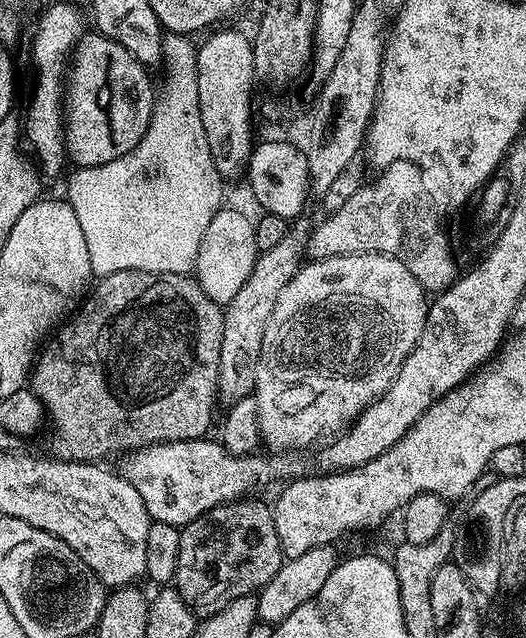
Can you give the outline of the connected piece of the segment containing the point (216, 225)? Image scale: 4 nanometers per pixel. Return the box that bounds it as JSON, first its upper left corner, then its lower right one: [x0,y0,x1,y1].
[195,209,259,305]

